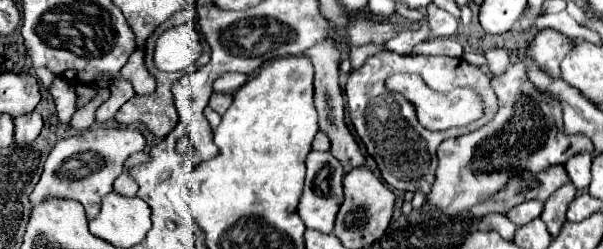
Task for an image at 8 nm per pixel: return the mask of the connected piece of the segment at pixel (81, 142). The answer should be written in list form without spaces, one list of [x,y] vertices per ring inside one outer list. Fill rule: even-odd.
[[[90,128],[80,132],[78,136],[70,136],[60,140],[46,164],[40,182],[36,184],[34,192],[30,194],[30,200],[34,204],[42,202],[44,198],[72,198],[78,200],[86,208],[86,216],[94,218],[100,210],[102,196],[106,196],[112,190],[112,182],[124,172],[124,162],[130,154],[142,152],[146,148],[146,138],[138,128]]]

